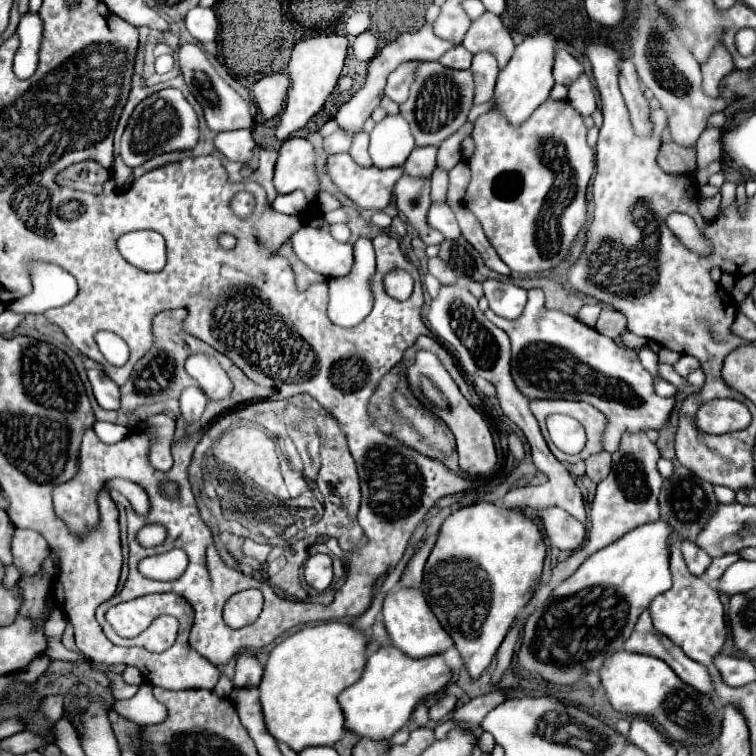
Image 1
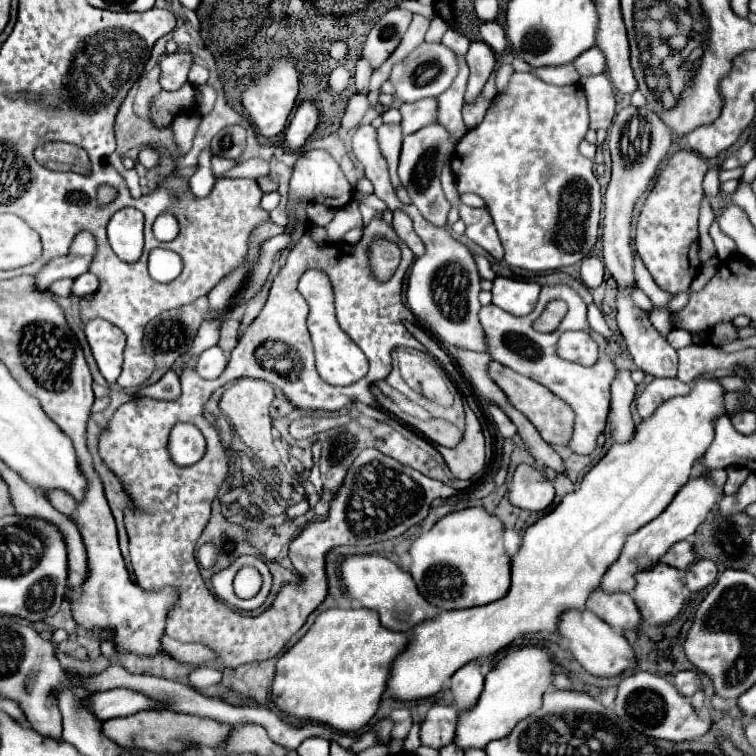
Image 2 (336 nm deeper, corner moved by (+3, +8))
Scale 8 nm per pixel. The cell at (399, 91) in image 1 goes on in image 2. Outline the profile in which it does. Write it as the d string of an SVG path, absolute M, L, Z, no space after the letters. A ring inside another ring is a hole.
M420 44L410 56L406 56L400 64L394 66L392 74L390 74L390 82L396 88L396 96L402 102L416 102L422 98L438 98L444 90L448 90L448 86L452 84L452 80L458 76L458 56L454 50L450 50L444 44Z

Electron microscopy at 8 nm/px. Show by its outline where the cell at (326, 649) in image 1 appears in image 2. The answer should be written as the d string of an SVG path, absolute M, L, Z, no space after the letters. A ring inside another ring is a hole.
M330 608L316 616L312 628L276 662L276 678L272 684L274 704L294 716L308 718L320 724L328 724L334 730L352 732L368 724L376 714L382 694L386 692L386 682L390 678L392 662L396 654L402 654L408 646L410 634L392 632L384 628L378 620L378 614L368 608Z

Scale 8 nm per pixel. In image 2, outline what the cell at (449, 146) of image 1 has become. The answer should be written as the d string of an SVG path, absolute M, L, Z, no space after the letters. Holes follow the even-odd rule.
M428 124L420 128L414 134L404 136L402 144L402 154L400 154L400 166L398 166L398 176L402 180L402 186L408 190L412 204L420 210L420 214L432 222L434 226L446 226L448 212L450 212L450 202L446 200L442 186L440 186L440 170L444 162L452 158L456 138L444 130L440 124Z

